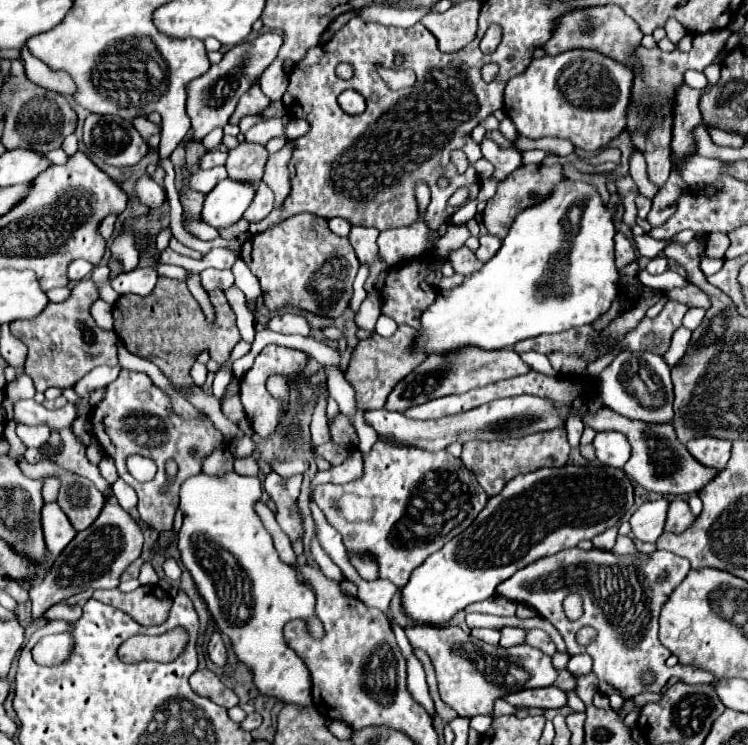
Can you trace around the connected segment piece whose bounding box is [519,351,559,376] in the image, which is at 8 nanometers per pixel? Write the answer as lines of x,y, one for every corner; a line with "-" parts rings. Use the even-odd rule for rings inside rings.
535,351
523,352
519,355
522,360
531,367
532,370
545,373
546,375
559,375
559,373
553,369
546,355
537,353

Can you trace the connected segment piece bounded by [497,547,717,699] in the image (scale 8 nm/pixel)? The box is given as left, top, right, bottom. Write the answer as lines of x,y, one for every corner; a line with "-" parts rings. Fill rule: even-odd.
577,547
565,549
561,553
543,557
523,571
515,573
513,579
503,581
497,587
497,595
515,601
527,603
541,613
541,617
549,619
553,627
561,633
567,653
587,653
593,659
593,673
599,681
599,691
603,695
619,693
623,699
633,699
639,693
651,691
661,693
671,677
680,677
689,684
709,684
717,681
716,677
706,671
690,665
665,665
665,659
671,655
661,641
657,639
659,631
659,611
663,603
669,599
673,589
685,579
689,573
689,561
675,557
667,551
655,551
647,561
641,561
633,555
617,555
613,551
581,551
-
665,573
665,579
661,575
-
573,579
589,579
587,587
575,583
-
569,593
579,593
583,597
583,615
577,621
569,621
563,613
563,599
-
581,627
593,627
597,637
593,645
577,645
575,635
-
653,671
657,681
649,687
639,683
641,673

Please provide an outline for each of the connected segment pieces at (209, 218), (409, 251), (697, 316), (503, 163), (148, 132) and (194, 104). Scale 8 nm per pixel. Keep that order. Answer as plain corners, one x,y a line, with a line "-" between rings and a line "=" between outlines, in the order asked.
227,177
207,195
201,219
213,225
215,229
237,223
243,217
249,203
253,201
255,191
257,191
255,183
233,181
=
421,221
401,229
387,229
387,231
381,231
377,237
379,257
387,265
397,265
403,259
405,261
417,259
427,249
435,247
437,239
439,239
439,233
427,229
427,225
423,225
=
689,309
687,315
683,317
683,325
693,331
693,329
697,329
701,325
703,317
705,317
705,309
=
485,137
481,141
481,153
489,163
493,163
493,167
497,171
497,173
493,173
493,179
497,179
497,181
503,181
507,175
522,165
519,151
514,148
499,149
497,143
489,137
=
135,117
133,119
133,125
141,133
141,137
149,137
161,131
161,127
155,125
155,123
151,123
147,117
=
275,31
261,33
253,41
239,43
231,51
227,51
221,59
221,63
211,65
205,75
201,75
197,81
191,81
187,87
187,115
195,129
195,139
201,141
209,131
215,127
225,127
231,113
237,107
237,101
243,93
249,91
249,87
257,81
257,77
275,61
279,47
283,43
283,37

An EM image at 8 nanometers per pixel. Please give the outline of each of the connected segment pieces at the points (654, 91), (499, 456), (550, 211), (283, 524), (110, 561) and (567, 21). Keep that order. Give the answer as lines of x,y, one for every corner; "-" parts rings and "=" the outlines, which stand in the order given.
719,29
711,33
701,33
693,39
693,49
689,53
671,51
663,53
661,49
645,49
637,47
637,65
641,65
641,73
637,73
637,81
633,81
631,89
631,103
627,107
627,125
625,129
631,135
633,145
645,155
647,159
647,173
649,181
657,187
665,185
671,173
671,137
673,137
673,93
677,93
677,85
683,83
683,73
687,69
705,69
715,55
725,47
729,39
729,29
=
563,427
545,431
545,433
533,433
533,435
525,435
525,437
511,437
511,439
503,439
503,441
467,441
463,445
463,453
461,453
461,461
465,463
465,467
477,477
479,485
485,489
485,493
489,497
501,493
501,489
505,487
507,481
511,481
513,477
521,475
521,473
529,473
529,471
537,471
541,467
563,467
567,463
569,457
569,443
567,443
567,433
=
563,179
557,183
545,201
523,209
515,217
501,249
493,259
485,263
483,269
467,275
461,287
441,291
443,295
439,295
435,303
423,311
423,329
419,331
417,339
419,347
423,347
429,355
443,355
463,345
477,345
481,349
505,349
513,347
517,341
543,333
561,333
571,327
589,325
593,319
601,317
611,307
619,281
613,253
613,217
615,207
607,207
593,185
573,179
=
275,471
267,473
263,489
269,493
269,497
277,503
277,513
275,519
279,523
279,527
289,535
291,541
303,539
305,535
305,527
303,527
303,517
301,517
301,509
297,505
297,497
299,497
299,487
301,487
301,475
291,475
285,479
285,487
283,487
283,477
277,475
=
115,495
105,497
101,515
85,531
65,547
65,551
55,559
53,569
43,577
37,589
31,589
29,597
33,603
33,617
41,617
51,605
61,603
87,589
115,589
119,585
121,573
141,555
143,533
137,521
119,507
=
597,5
593,9
575,9
573,13
565,13
561,21
557,21
557,27
553,31
553,37
545,43
547,55
557,55
569,49
595,49
603,55
625,63
631,67
633,63
633,49
641,43
643,33
639,25
617,5

